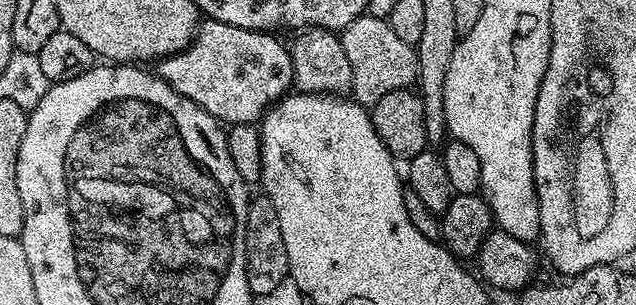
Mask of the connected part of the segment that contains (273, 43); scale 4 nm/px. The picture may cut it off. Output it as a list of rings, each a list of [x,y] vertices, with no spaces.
[[[204,20],[200,24],[195,38],[187,48],[171,57],[158,62],[157,72],[162,81],[169,83],[173,91],[193,99],[197,107],[209,111],[221,123],[232,125],[250,125],[258,122],[263,114],[292,88],[291,54],[288,46],[278,41],[276,34],[261,29],[233,27],[229,23]]]

